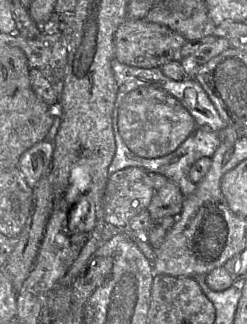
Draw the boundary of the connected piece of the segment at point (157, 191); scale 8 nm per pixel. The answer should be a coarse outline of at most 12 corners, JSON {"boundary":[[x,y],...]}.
{"boundary":[[147,171],[152,220],[177,217],[184,195],[167,177]]}

